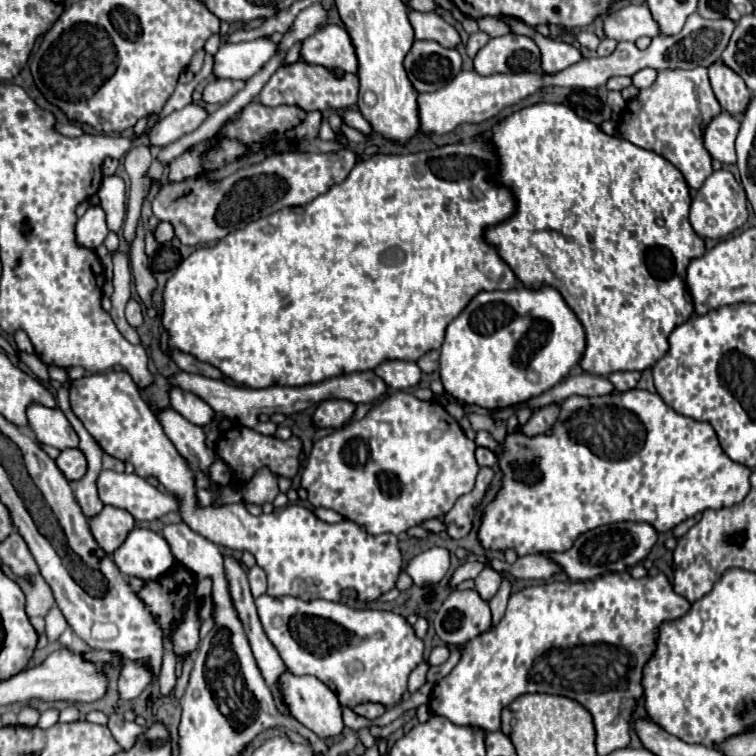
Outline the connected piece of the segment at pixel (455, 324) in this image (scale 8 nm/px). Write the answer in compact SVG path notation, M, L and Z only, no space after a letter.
M518 285L512 291L482 291L446 329L446 339L440 349L440 379L446 393L458 401L490 409L510 407L562 381L580 361L584 347L584 327L556 289L544 287L540 291L530 291Z

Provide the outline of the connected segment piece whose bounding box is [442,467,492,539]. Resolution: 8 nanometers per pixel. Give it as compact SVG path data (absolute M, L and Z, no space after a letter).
M482 467L480 473L478 473L478 479L476 479L476 487L470 493L462 495L454 503L454 507L442 517L442 523L446 525L446 533L450 537L460 539L460 537L464 537L470 531L472 517L474 517L474 507L480 503L486 487L490 483L490 477L492 477L490 467Z

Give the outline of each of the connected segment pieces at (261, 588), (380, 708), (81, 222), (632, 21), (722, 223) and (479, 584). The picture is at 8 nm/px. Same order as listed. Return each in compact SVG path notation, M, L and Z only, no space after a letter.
M258 565L248 569L248 581L250 581L250 589L252 589L254 599L258 599L260 595L266 593L266 573Z
M368 703L368 705L358 705L356 709L354 709L354 713L356 715L362 715L362 717L366 717L366 719L378 719L380 715L384 715L384 705L376 705L376 703Z
M90 205L76 223L78 243L84 247L90 247L90 249L96 249L98 245L104 243L106 235L108 235L108 227L106 227L104 209L100 205Z
M626 5L604 15L604 33L614 41L636 41L638 37L660 37L660 25L654 21L648 5Z
M726 169L714 171L692 201L690 223L692 223L694 231L700 237L720 239L740 227L744 227L746 221L748 221L748 209L746 209L746 193L744 193L742 185L734 179L734 175L730 171L726 171Z
M484 567L482 573L474 581L476 581L476 591L480 593L480 597L484 601L490 601L498 593L498 589L500 589L502 575L498 571L494 571L492 567Z

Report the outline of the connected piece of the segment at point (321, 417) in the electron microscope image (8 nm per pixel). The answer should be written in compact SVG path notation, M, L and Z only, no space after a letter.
M322 401L312 415L312 423L314 427L340 427L354 415L354 409L356 405L350 401Z

